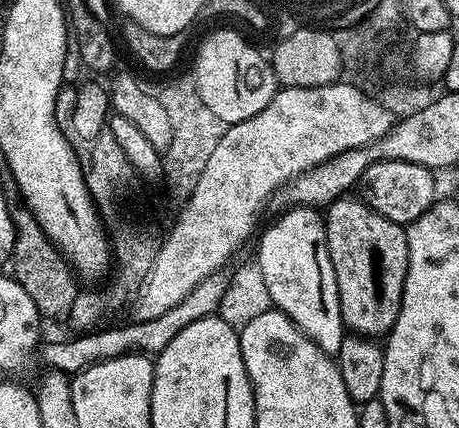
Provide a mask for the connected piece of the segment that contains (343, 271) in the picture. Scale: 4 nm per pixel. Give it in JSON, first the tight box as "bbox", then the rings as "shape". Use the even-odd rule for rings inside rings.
{"bbox":[325,194,409,337],"shape":[[[355,194],[342,196],[327,205],[325,223],[327,249],[337,278],[343,323],[352,333],[382,337],[395,325],[401,310],[409,266],[407,229],[377,214],[377,210],[370,208],[366,200]]]}

